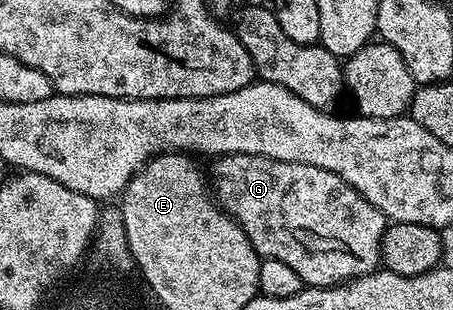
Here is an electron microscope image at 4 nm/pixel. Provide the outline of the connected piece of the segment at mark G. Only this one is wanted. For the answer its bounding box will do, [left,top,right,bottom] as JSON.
[209,154,389,287]

